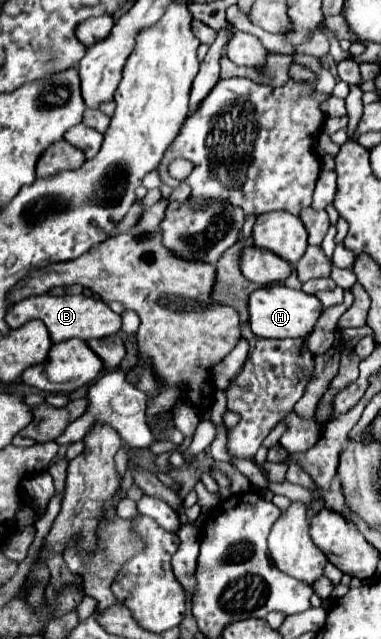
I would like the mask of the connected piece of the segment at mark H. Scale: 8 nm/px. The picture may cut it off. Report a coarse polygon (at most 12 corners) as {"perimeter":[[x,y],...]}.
{"perimeter":[[284,284],[248,300],[262,338],[306,338],[322,314],[316,296]]}

